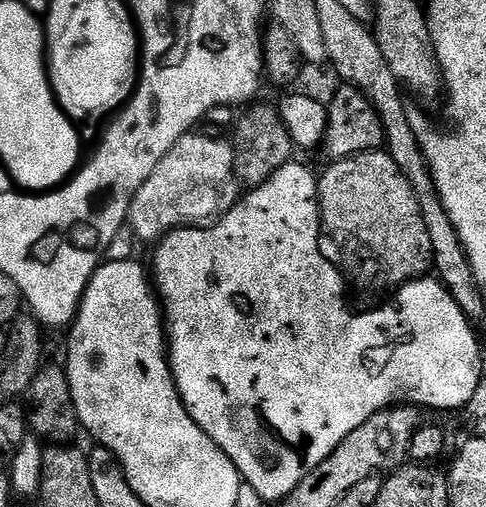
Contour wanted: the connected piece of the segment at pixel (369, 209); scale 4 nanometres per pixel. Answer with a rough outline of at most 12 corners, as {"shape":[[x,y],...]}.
{"shape":[[384,150],[320,171],[321,251],[350,287],[433,265],[415,192]]}

